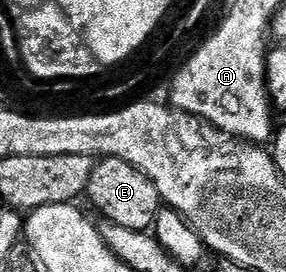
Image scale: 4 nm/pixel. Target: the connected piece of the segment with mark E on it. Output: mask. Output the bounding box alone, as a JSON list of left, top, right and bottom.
[86,156,162,232]

